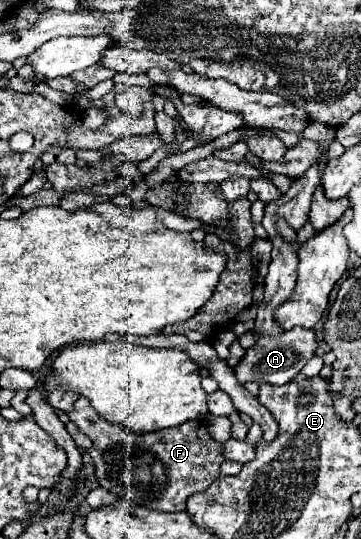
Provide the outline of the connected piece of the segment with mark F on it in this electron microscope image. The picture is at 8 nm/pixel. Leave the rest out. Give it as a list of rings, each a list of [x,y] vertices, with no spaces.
[[[79,397],[67,415],[93,441],[89,455],[95,463],[99,485],[147,509],[183,511],[189,495],[205,491],[221,475],[223,445],[211,439],[205,421],[187,421],[179,429],[163,429],[159,433],[133,433],[99,417],[85,397]]]

